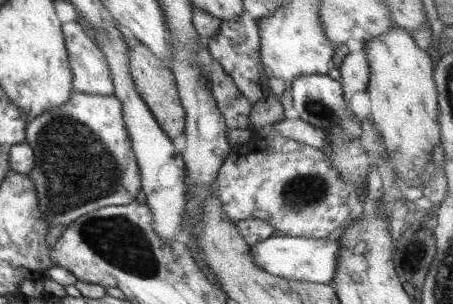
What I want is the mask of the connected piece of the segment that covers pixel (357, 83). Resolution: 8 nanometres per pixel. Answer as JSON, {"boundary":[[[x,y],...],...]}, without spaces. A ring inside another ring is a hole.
{"boundary":[[[362,48],[354,53],[348,53],[340,65],[342,74],[342,88],[347,101],[359,91],[365,91],[369,83],[368,56]]]}

